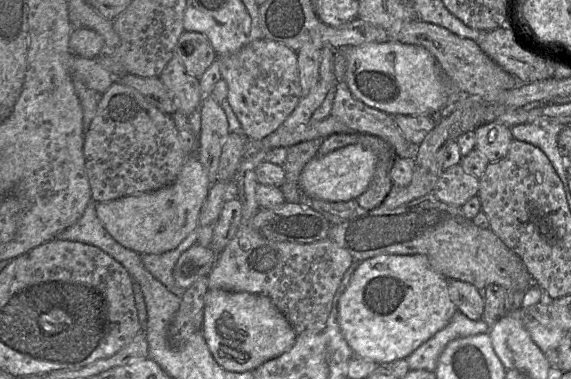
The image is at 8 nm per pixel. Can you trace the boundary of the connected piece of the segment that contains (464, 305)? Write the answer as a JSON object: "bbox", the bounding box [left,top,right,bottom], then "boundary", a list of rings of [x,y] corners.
{"bbox":[449,279,484,321],"boundary":[[[449,279],[449,293],[457,309],[469,319],[477,321],[482,319],[484,312],[483,292],[474,285]]]}

